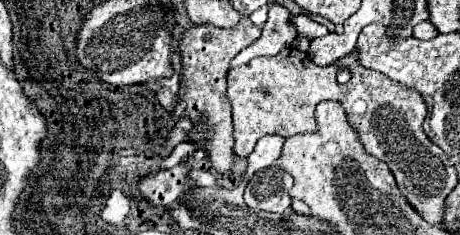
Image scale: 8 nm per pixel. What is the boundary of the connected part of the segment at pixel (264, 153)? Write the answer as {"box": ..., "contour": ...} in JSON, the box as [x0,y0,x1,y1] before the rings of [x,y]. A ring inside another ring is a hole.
{"box":[244,134,286,182],"contour":[[[268,134],[264,138],[258,140],[254,152],[248,156],[248,170],[246,170],[246,178],[244,182],[258,170],[272,166],[276,162],[276,158],[282,154],[282,144],[286,142],[284,136],[278,134]]]}

